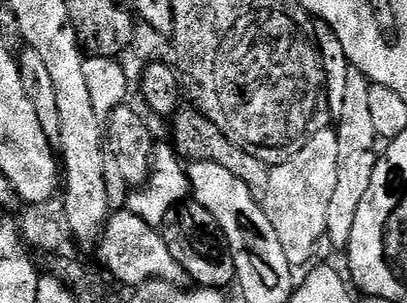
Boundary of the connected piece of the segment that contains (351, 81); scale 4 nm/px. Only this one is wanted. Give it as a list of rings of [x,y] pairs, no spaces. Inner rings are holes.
[[[349,67],[346,74],[346,98],[342,101],[342,114],[334,131],[338,138],[338,186],[330,197],[330,207],[326,214],[326,233],[330,236],[336,250],[347,249],[350,234],[354,231],[354,217],[358,206],[370,190],[370,178],[374,178],[374,166],[378,159],[378,137],[374,130],[370,105],[370,82],[356,68]]]

